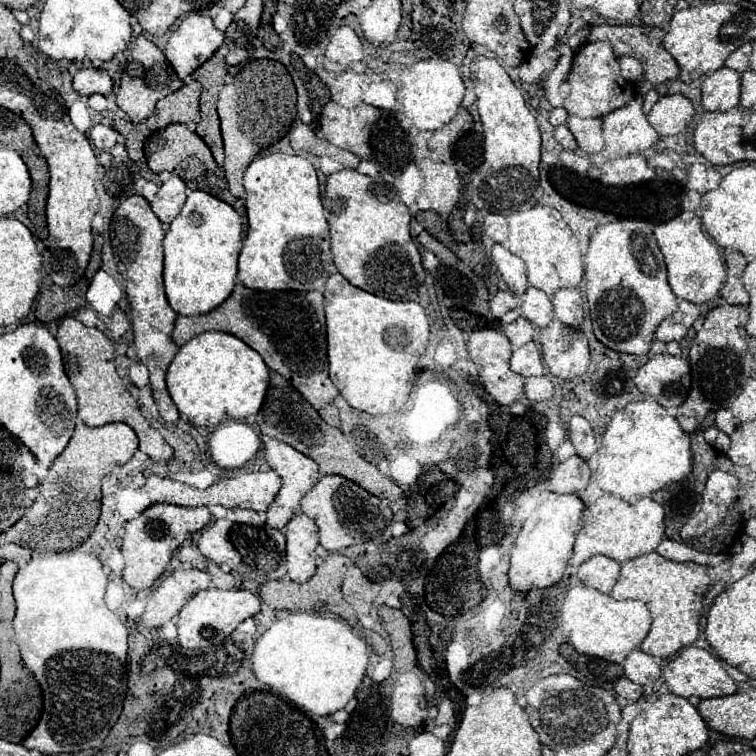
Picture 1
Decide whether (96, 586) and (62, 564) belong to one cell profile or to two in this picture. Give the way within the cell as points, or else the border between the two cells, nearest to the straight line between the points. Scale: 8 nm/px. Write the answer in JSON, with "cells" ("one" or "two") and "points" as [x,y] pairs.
{"cells":"one","points":[[80,573]]}

